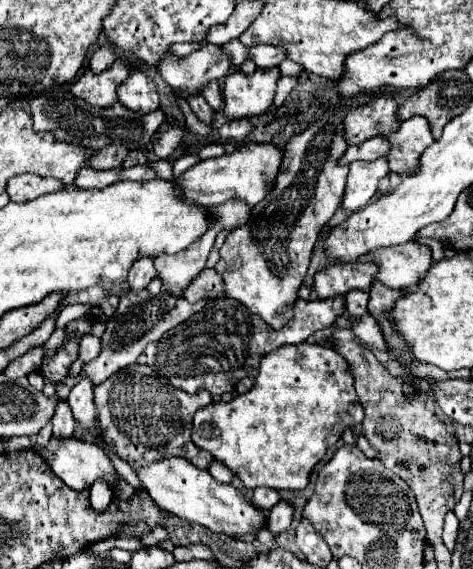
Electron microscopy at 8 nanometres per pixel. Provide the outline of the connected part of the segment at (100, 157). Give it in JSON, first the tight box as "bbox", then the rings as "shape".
{"bbox":[88,145,126,171],"shape":[[[108,145],[100,151],[96,151],[96,155],[92,159],[88,159],[88,167],[96,167],[98,171],[108,171],[108,169],[120,169],[122,161],[126,157],[126,147],[118,147],[118,145]]]}

